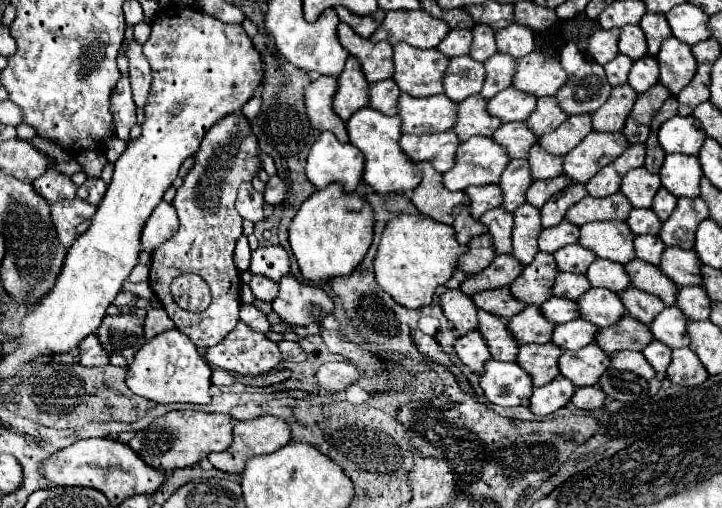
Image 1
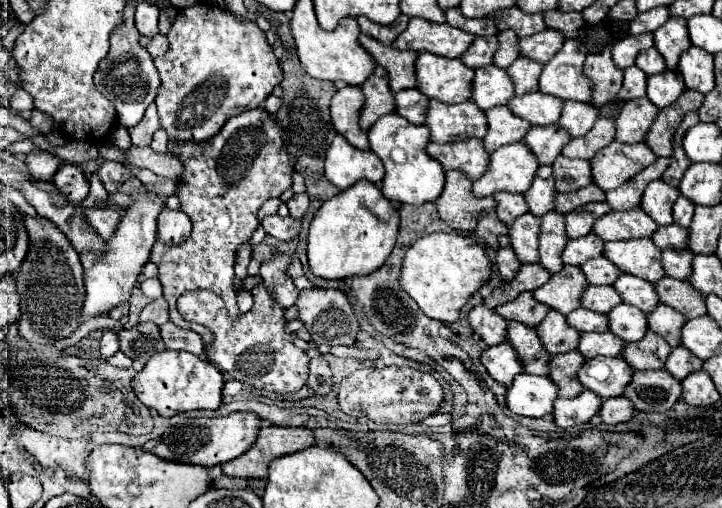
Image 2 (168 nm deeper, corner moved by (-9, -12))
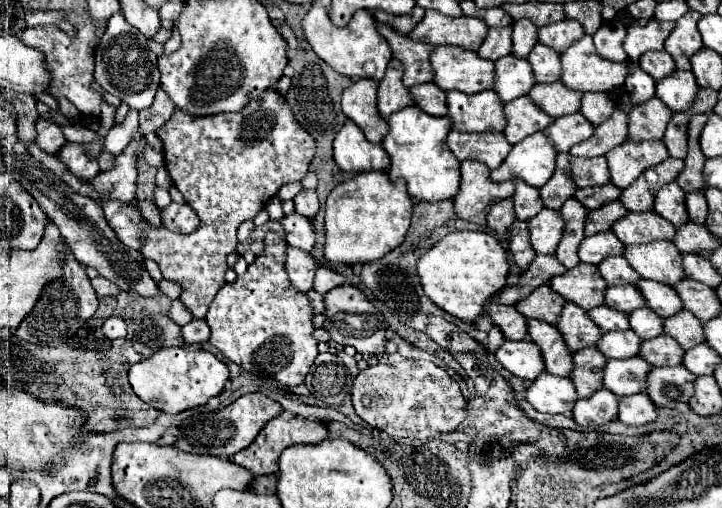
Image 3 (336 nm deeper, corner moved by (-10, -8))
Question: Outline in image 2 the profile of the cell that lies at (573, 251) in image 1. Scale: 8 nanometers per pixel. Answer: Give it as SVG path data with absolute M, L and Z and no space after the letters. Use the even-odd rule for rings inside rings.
M604 256L588 260L580 268L584 270L584 274L588 278L588 284L614 284L616 278L622 276L618 266L610 264L610 260L606 260Z

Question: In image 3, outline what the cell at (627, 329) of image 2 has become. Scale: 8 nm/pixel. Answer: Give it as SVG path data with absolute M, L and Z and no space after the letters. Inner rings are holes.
M649 308L633 310L629 314L629 326L641 340L649 340L653 336L663 334L663 318L651 312Z

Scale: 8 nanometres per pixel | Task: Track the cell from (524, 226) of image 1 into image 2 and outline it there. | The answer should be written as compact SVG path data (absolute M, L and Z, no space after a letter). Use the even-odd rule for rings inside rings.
M548 212L546 216L542 216L542 232L540 232L540 264L550 270L552 274L562 270L564 262L562 262L562 250L568 242L566 236L566 228L564 228L564 220L566 216L562 212Z

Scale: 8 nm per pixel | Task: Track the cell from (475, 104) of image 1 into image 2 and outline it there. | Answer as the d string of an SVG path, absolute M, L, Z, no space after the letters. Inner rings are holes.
M494 106L486 112L486 116L488 116L488 134L484 138L484 148L488 152L494 152L500 146L522 140L532 128L530 122L512 114L508 106Z

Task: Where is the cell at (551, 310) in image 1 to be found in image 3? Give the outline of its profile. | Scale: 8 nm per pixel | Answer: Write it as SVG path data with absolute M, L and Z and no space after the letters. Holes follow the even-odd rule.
M609 306L591 308L591 310L587 310L587 316L589 316L603 332L609 332L609 330L627 330L627 328L629 328L627 314L625 314L625 312L619 312L619 310L613 310L613 308L609 308Z

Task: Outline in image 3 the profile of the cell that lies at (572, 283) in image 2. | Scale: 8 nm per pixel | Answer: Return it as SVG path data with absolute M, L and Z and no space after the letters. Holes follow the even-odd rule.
M577 264L565 274L555 276L549 286L567 302L575 302L577 306L591 310L603 304L603 290L607 288L607 282L601 278L597 266Z

